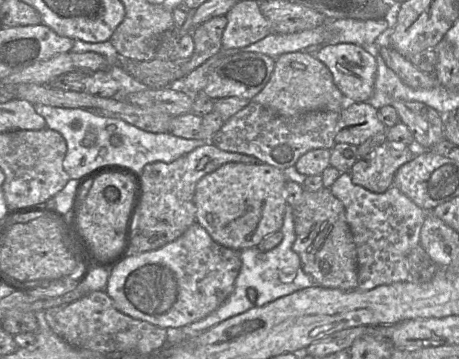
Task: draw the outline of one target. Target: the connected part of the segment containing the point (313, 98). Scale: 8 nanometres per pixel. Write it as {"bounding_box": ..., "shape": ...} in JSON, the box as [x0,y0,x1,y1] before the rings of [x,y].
{"bounding_box":[251,51,346,116],"shape":[[[306,51],[290,52],[277,57],[268,83],[251,100],[282,116],[317,110],[340,113],[346,105],[346,99],[335,85],[330,70]]]}

